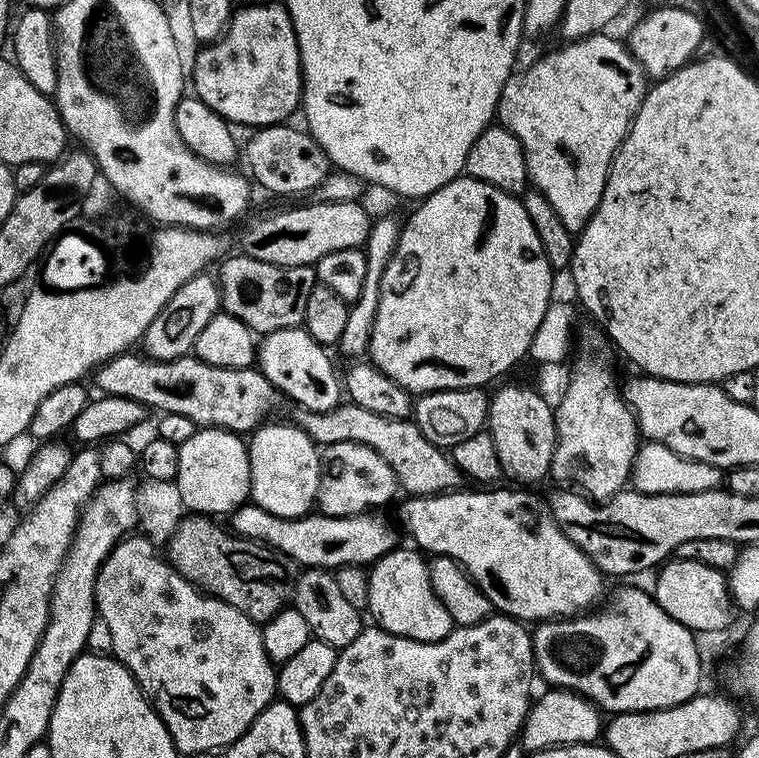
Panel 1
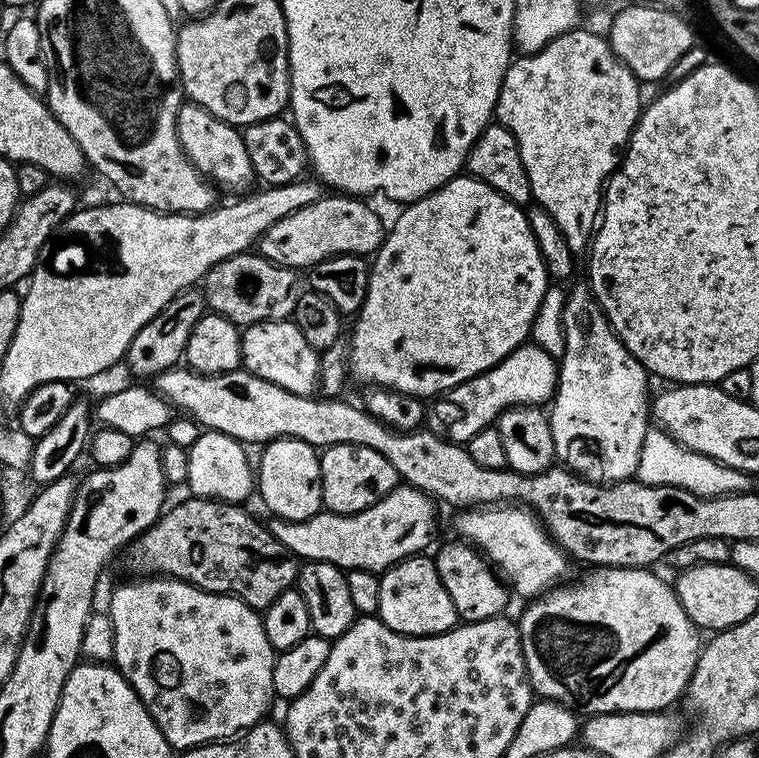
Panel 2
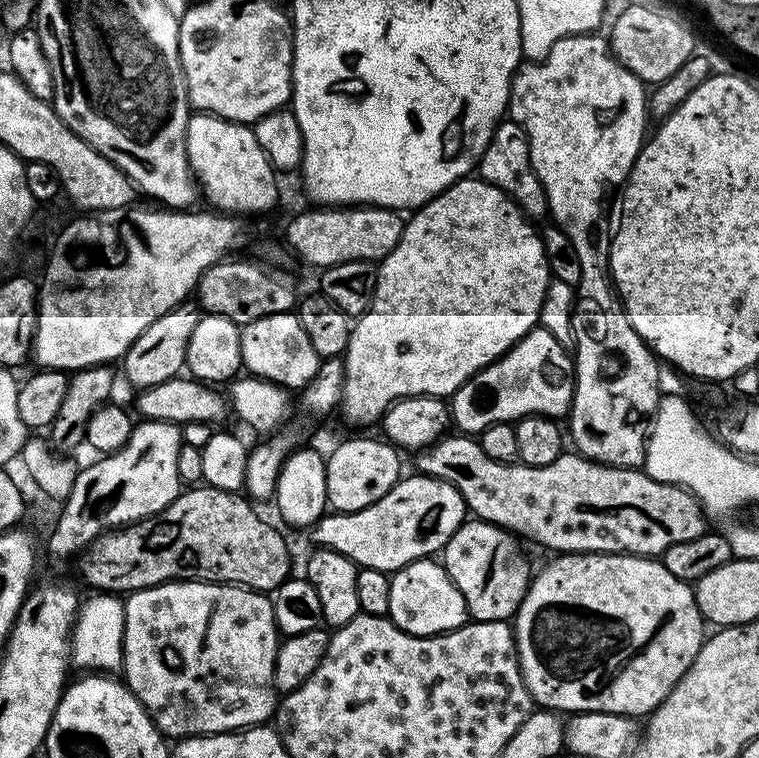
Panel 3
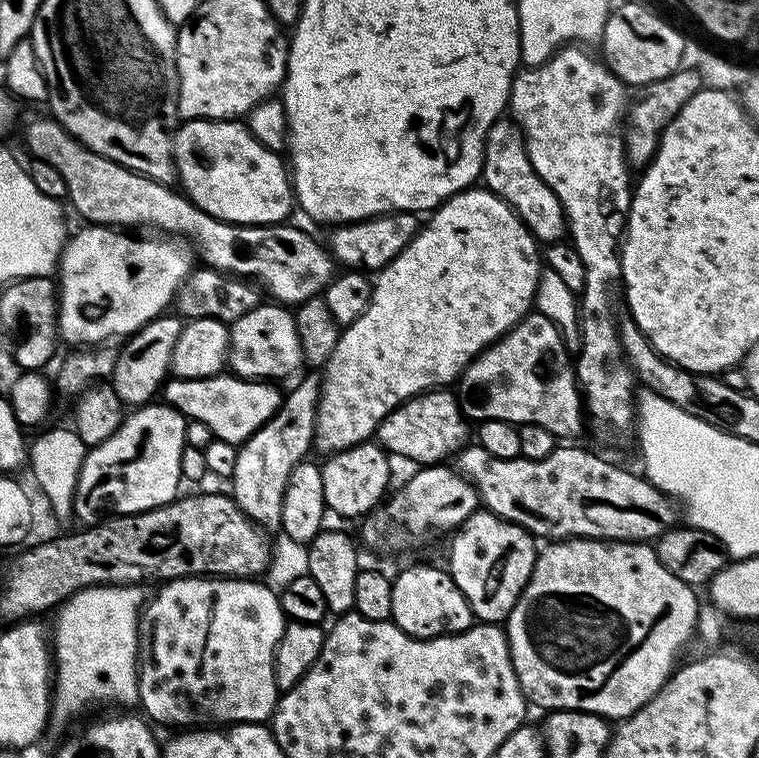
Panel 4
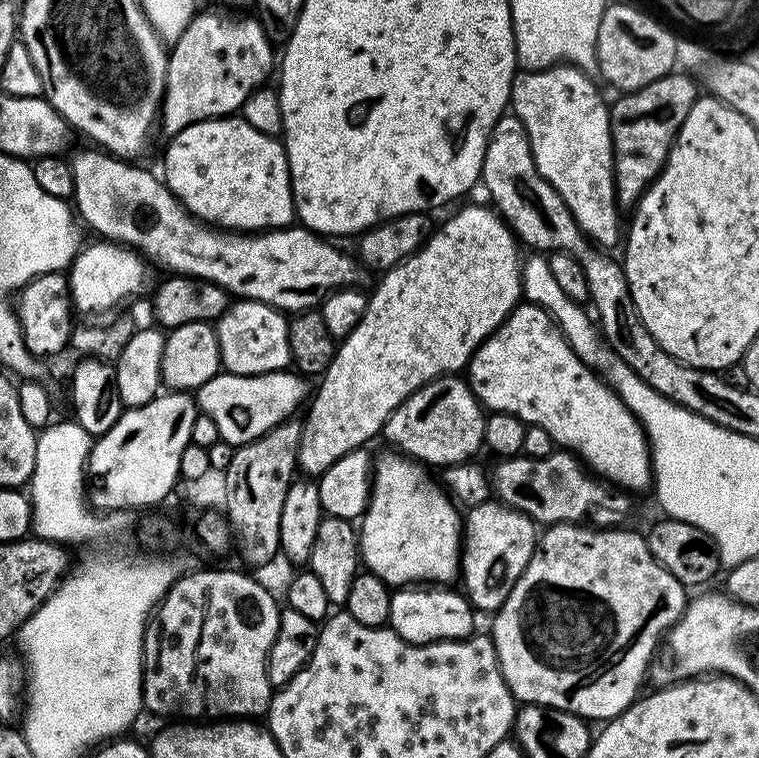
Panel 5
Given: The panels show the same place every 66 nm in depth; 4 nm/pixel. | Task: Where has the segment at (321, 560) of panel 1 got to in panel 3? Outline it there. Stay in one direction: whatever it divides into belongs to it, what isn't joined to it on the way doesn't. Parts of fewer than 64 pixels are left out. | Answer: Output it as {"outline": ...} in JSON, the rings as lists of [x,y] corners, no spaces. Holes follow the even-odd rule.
{"outline":[[[405,475],[390,491],[382,494],[382,498],[378,498],[378,502],[374,502],[362,510],[332,512],[321,516],[310,528],[313,542],[320,548],[329,548],[332,552],[350,558],[356,563],[357,569],[369,568],[389,574],[402,570],[415,560],[427,560],[443,553],[446,542],[450,542],[450,538],[469,515],[468,507],[464,505],[462,494],[458,494],[458,490],[454,490],[454,486],[429,476],[411,475]]]}

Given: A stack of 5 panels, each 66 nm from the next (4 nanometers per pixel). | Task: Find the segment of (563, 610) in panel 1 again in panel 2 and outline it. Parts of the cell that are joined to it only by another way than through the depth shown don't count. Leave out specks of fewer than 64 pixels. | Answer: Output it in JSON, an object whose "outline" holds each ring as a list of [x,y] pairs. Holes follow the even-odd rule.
{"outline":[[[508,502],[503,506],[473,506],[457,511],[455,514],[457,515],[456,532],[460,535],[457,537],[483,553],[489,565],[494,566],[496,575],[515,595],[517,592],[520,596],[528,596],[527,598],[542,596],[563,581],[560,579],[568,572],[569,557],[545,532],[544,525],[531,509],[515,502]]]}

